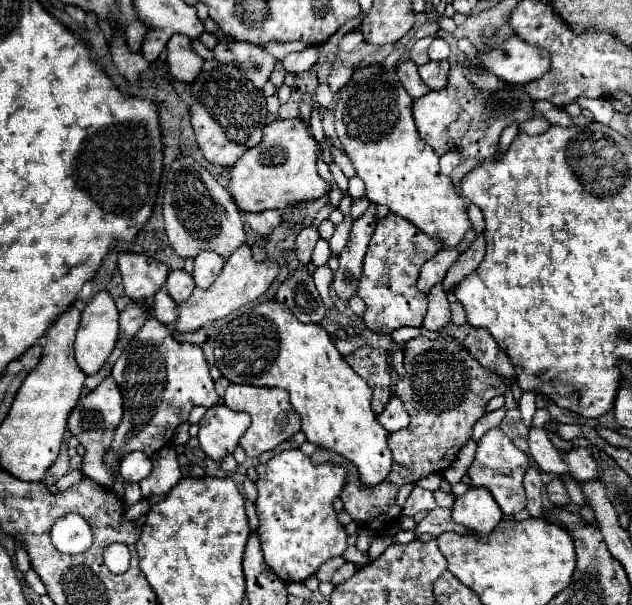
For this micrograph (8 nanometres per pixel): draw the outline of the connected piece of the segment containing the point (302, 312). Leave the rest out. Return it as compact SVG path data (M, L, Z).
M305 272L291 274L291 278L279 286L275 300L285 304L299 322L319 324L325 318L325 304L313 284L313 278Z

